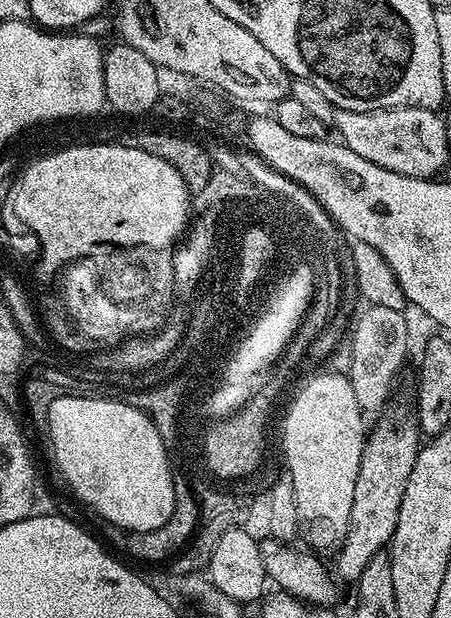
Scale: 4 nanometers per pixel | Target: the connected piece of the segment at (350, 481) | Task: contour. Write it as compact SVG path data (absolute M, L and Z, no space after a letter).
M332 370L307 380L303 397L287 419L289 470L296 498L298 535L316 553L334 553L347 537L349 510L353 510L353 486L361 466L365 413L353 395L350 379Z

